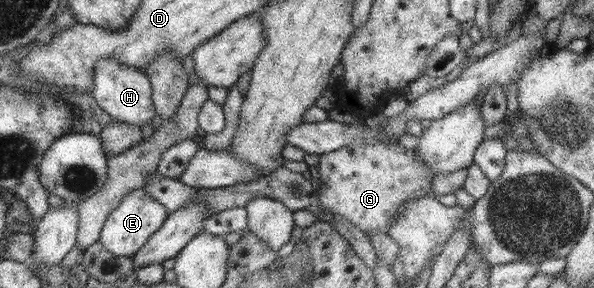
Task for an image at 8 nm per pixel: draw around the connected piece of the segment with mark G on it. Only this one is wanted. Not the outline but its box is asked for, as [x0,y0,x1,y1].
[316,142,434,236]

